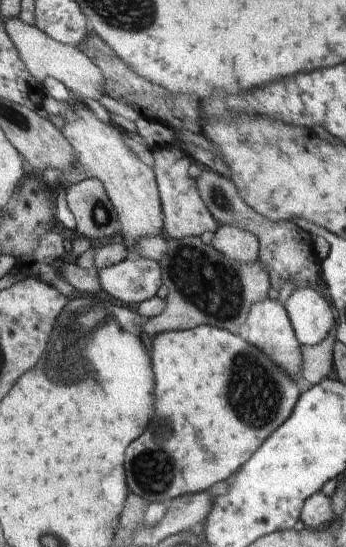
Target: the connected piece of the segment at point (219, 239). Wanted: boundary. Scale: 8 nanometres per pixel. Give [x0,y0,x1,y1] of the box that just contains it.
[211,226,261,264]

